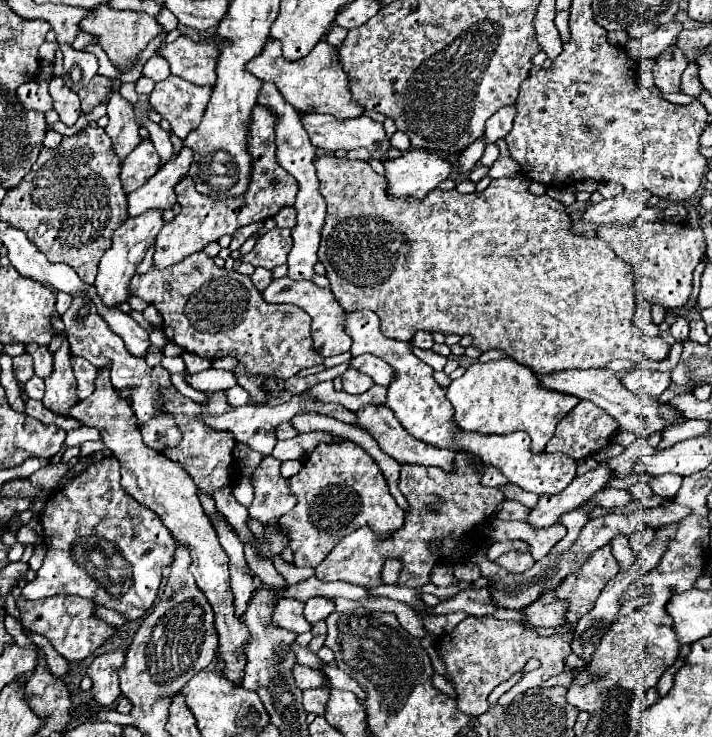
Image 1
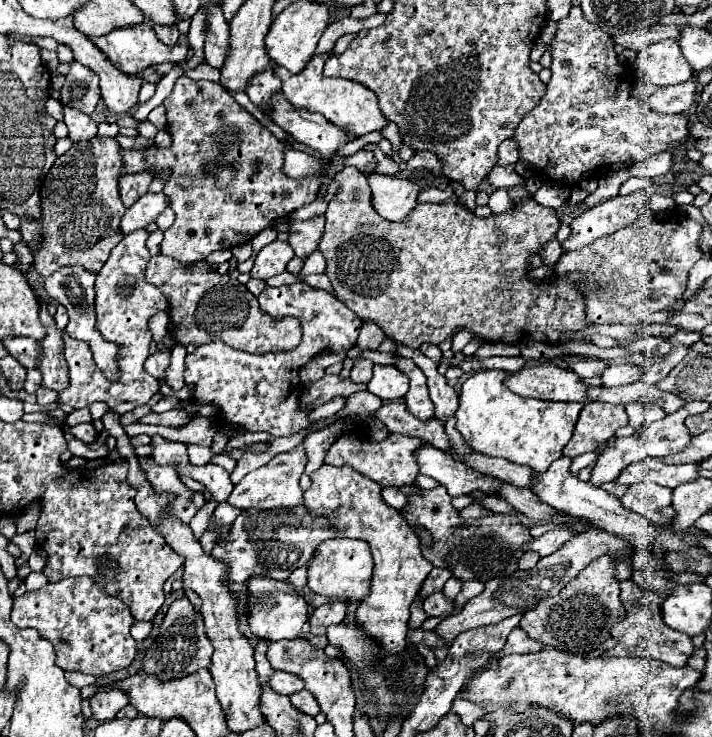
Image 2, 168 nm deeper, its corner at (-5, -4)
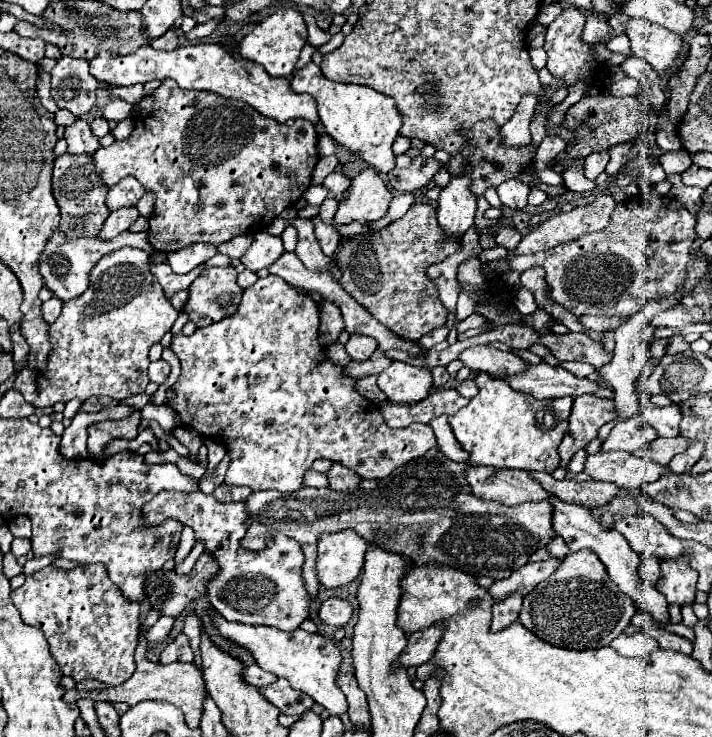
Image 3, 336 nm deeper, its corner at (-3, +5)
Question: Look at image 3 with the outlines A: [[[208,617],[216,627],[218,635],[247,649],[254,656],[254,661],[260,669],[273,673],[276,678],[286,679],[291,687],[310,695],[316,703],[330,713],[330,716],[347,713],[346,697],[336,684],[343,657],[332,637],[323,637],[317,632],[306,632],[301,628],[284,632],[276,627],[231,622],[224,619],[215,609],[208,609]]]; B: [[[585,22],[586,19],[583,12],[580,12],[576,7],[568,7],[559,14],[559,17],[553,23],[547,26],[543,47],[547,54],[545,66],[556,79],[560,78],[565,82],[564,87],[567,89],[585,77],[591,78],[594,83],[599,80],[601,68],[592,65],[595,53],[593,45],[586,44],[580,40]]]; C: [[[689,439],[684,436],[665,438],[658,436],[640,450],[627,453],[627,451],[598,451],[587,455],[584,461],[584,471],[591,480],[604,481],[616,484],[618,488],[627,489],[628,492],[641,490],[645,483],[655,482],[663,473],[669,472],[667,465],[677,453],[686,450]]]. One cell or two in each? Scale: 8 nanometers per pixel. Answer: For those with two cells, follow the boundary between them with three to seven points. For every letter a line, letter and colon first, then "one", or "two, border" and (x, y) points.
A: one
B: one
C: two, border (632, 454), (649, 460), (666, 466)

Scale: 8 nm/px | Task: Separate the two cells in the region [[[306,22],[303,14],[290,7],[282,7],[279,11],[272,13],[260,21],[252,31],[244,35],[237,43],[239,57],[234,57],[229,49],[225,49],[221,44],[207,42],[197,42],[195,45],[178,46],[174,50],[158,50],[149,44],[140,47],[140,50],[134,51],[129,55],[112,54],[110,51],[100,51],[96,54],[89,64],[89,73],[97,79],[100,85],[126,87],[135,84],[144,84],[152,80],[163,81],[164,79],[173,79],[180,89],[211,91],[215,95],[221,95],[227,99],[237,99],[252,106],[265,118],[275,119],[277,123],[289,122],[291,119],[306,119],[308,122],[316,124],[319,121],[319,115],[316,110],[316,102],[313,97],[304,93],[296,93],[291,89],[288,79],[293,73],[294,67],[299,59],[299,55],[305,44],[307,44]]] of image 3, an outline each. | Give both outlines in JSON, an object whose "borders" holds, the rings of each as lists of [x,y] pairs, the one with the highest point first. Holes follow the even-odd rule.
{"borders":[[[[282,7],[270,17],[260,21],[252,31],[238,41],[239,57],[242,57],[242,61],[252,61],[261,65],[272,77],[288,78],[293,73],[301,50],[307,44],[306,26],[303,14],[298,10]]],[[[203,41],[195,45],[178,46],[177,49],[167,51],[158,50],[146,44],[129,55],[100,51],[91,61],[88,61],[88,64],[90,75],[97,79],[100,85],[126,87],[169,78],[173,79],[180,89],[211,91],[227,99],[237,99],[239,102],[252,106],[253,110],[257,110],[265,118],[275,119],[277,123],[298,118],[306,119],[313,124],[319,121],[313,97],[292,90],[291,79],[272,77],[261,65],[252,61],[242,61],[242,57],[234,57],[233,53],[221,44]]]]}

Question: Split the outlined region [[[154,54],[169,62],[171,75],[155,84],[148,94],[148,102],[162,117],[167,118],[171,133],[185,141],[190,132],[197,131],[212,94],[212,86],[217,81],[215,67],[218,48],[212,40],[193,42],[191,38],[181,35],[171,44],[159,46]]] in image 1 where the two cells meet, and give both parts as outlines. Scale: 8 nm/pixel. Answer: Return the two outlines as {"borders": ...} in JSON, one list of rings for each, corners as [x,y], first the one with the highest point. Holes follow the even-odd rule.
{"borders":[[[[181,35],[171,44],[159,46],[154,54],[169,62],[171,74],[192,84],[205,87],[213,86],[217,81],[218,48],[212,40],[193,42],[191,38]]],[[[169,75],[166,80],[157,82],[153,91],[148,94],[148,102],[164,118],[167,118],[171,133],[185,141],[190,132],[197,131],[203,119],[207,104],[212,94],[212,86],[197,86],[180,76]]]]}

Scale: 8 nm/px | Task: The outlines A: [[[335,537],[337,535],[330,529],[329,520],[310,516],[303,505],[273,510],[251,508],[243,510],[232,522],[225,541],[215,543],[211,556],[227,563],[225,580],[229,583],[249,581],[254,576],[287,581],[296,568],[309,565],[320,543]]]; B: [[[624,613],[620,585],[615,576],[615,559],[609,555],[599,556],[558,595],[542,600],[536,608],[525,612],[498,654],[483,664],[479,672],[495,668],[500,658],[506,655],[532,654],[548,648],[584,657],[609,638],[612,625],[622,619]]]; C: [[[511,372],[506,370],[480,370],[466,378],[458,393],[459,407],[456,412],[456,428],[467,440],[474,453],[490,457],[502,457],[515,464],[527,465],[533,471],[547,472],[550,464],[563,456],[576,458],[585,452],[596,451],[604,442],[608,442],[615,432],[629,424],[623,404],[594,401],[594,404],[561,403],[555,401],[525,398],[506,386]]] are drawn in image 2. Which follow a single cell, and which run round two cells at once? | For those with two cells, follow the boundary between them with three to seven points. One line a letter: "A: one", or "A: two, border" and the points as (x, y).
A: one
B: two, border (519, 625), (524, 632), (548, 647)
C: two, border (583, 405), (571, 435), (561, 450), (563, 454)

